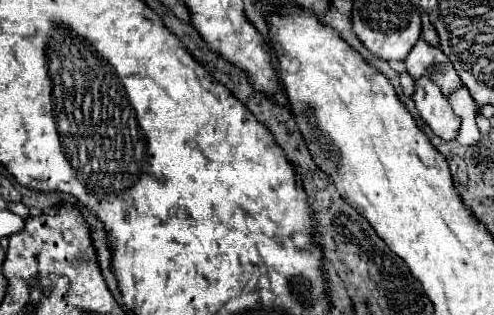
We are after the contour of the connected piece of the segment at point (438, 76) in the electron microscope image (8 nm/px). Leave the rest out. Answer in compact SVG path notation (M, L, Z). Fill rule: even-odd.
M419 39L417 45L411 49L411 53L407 55L405 69L415 81L427 77L433 83L437 83L445 97L449 97L451 91L461 87L461 79L453 69L449 57L441 49L429 45L423 39Z

